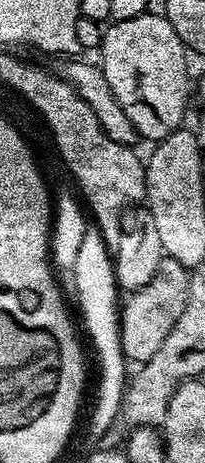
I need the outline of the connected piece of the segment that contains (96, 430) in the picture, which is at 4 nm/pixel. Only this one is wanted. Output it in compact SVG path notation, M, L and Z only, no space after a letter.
M89 226L85 232L83 241L77 253L74 266L74 281L76 282L77 290L77 307L79 306L83 314L83 322L89 334L89 338L93 344L94 350L97 352L99 358L99 386L97 388L97 398L89 424L89 436L93 440L101 439L109 430L111 424L120 417L123 405L123 395L126 392L127 379L129 376L129 368L127 372L127 359L123 352L120 340L119 328L119 294L118 285L115 282L115 267L114 259L110 254L104 238L99 232L98 228Z

